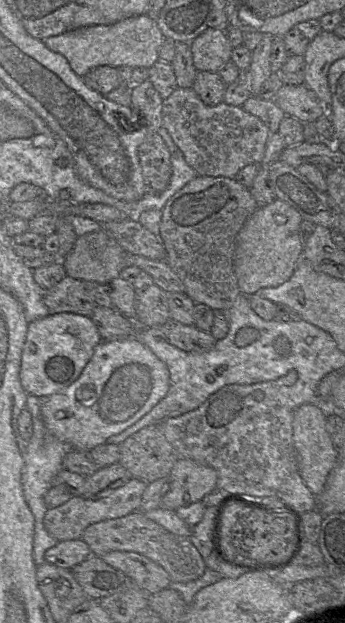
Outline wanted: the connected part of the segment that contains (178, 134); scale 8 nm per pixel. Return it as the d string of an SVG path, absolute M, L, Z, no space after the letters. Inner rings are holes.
M177 87L162 103L162 127L170 134L180 149L186 162L195 170L197 176L233 176L248 164L261 165L266 142L270 131L256 116L245 112L242 107L231 106L221 102L215 106L203 103L198 94L191 88Z

